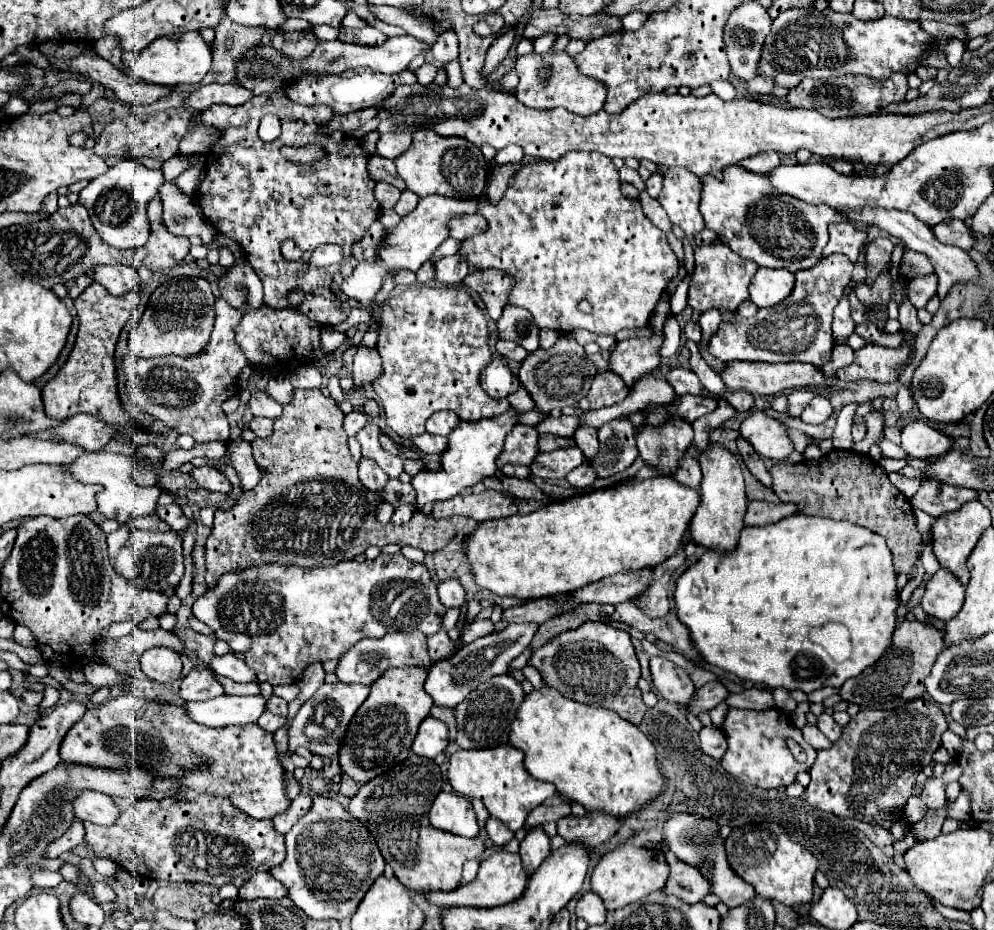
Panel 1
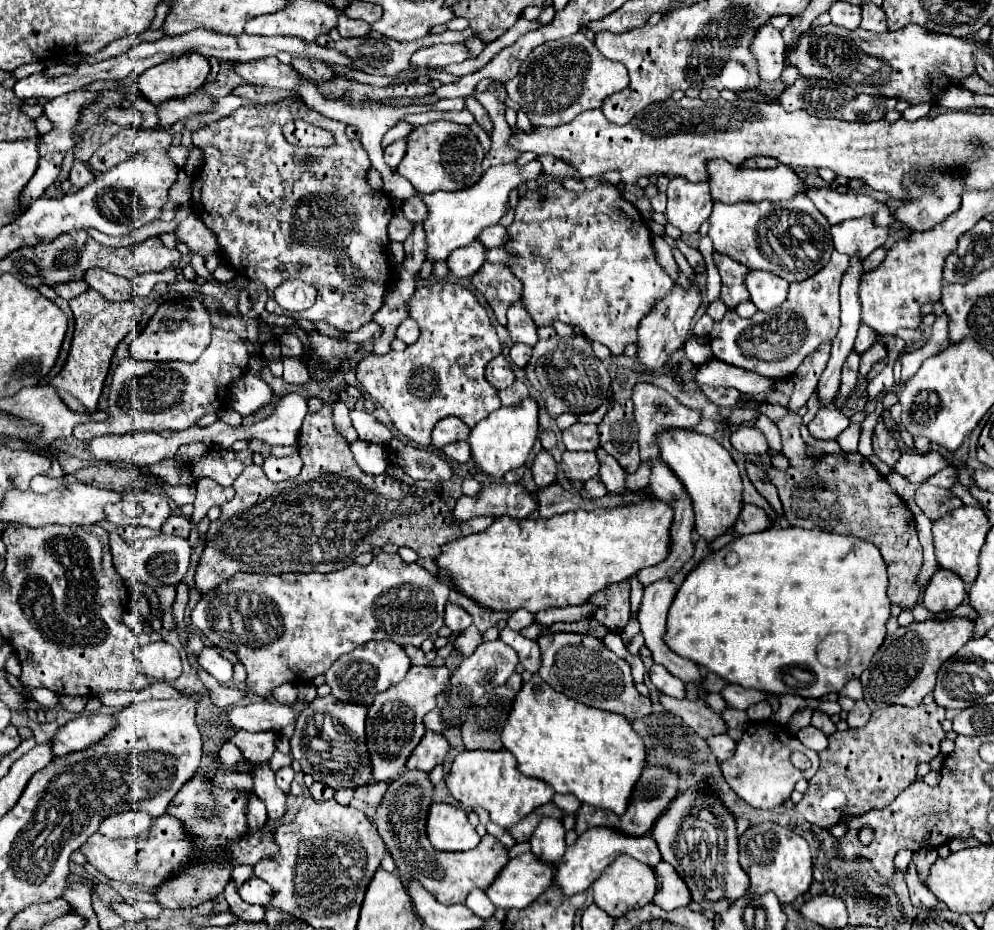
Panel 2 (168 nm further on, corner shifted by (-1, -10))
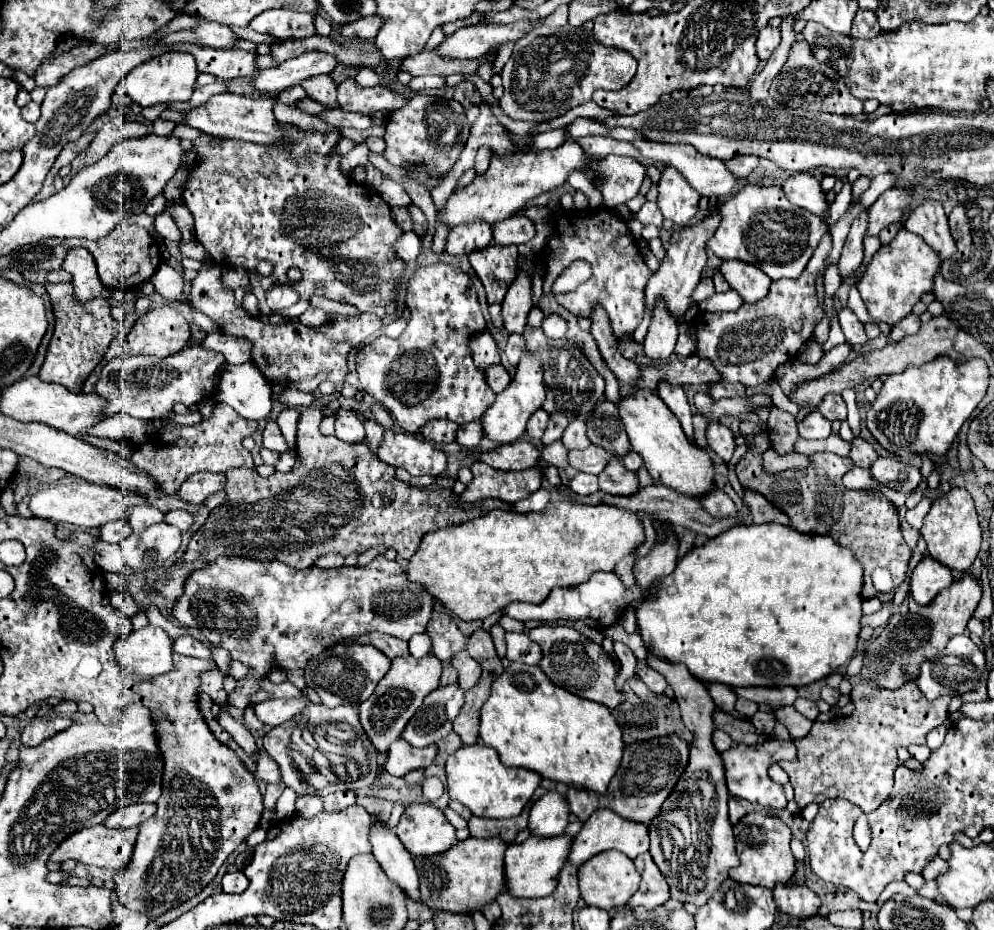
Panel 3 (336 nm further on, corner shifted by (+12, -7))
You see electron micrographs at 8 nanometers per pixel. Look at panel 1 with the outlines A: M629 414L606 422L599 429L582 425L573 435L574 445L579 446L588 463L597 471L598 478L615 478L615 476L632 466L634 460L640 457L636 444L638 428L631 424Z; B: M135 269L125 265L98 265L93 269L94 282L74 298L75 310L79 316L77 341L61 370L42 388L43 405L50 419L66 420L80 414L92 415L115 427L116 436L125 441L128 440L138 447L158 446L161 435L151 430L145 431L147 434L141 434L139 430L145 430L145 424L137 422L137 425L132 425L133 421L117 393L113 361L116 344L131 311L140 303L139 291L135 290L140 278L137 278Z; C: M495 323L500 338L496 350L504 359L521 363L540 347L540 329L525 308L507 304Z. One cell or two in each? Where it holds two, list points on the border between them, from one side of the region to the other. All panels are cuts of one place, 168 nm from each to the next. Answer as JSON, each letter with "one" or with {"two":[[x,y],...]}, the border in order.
{"A":{"two":[[598,429],[598,451],[588,460]]},"B":{"two":[[94,282],[98,281],[113,295],[121,295],[131,289],[134,290]]},"C":{"two":[[500,339],[514,340],[527,353]]}}

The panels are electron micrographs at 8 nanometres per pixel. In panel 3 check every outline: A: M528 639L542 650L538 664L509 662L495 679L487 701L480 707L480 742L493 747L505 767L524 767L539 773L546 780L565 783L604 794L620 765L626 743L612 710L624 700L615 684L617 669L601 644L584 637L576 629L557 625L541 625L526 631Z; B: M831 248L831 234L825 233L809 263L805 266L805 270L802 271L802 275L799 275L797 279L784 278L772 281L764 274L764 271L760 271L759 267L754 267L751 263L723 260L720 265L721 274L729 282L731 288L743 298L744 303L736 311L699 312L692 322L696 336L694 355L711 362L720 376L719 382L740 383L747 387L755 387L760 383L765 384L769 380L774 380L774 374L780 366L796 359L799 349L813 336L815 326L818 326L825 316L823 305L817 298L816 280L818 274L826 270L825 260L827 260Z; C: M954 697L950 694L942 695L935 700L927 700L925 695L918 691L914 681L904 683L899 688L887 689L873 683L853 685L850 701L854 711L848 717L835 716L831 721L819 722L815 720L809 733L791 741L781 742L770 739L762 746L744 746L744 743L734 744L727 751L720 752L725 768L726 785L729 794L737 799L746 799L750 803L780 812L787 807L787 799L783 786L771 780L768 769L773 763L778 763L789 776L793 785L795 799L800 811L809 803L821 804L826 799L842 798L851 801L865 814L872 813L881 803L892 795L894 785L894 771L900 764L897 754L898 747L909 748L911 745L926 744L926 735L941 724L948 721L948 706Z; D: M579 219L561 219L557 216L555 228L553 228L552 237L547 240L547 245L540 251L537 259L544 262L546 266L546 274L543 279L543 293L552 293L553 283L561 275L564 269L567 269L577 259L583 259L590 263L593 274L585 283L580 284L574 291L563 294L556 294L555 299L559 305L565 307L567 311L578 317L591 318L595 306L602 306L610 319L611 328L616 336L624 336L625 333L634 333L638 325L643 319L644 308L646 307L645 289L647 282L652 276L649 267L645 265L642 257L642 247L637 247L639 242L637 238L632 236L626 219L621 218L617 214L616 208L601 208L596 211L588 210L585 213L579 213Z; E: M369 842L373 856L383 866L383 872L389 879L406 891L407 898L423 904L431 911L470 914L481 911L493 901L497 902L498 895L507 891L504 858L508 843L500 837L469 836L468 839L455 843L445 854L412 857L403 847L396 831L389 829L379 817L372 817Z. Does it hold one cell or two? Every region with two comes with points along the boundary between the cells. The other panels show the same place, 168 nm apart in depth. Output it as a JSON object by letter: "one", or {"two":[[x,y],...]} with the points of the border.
{"A":{"two":[[538,664],[544,674],[555,684],[566,688],[574,694],[604,704],[611,710]]},"B":{"two":[[772,281],[765,296],[754,303],[744,303]]},"C":{"two":[[794,740],[794,747],[796,749],[794,758],[790,760],[781,759],[777,762]]},"D":"one","E":{"two":[[413,857],[413,863],[417,871],[419,902]]}}

